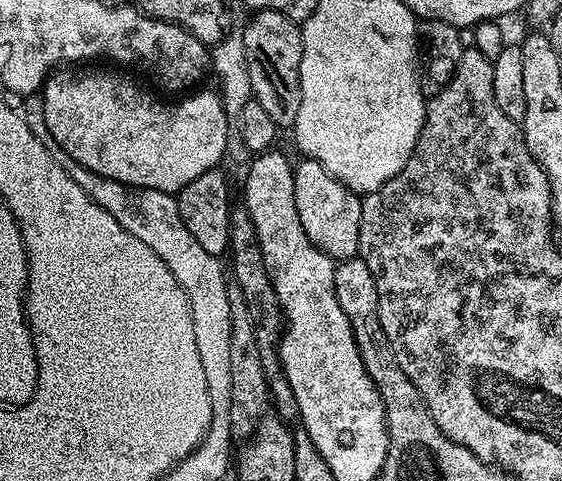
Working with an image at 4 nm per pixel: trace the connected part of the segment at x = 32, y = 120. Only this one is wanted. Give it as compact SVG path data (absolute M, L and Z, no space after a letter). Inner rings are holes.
M34 94L24 97L23 104L25 104L25 108L23 107L23 115L27 122L27 126L31 130L31 134L43 132L43 138L39 138L39 142L43 142L43 146L45 146L47 150L59 147L59 159L57 159L57 161L69 174L71 174L71 178L75 178L75 182L79 182L81 189L83 189L96 204L103 206L103 210L113 210L113 212L117 214L116 218L121 218L121 220L125 222L123 230L127 230L131 234L139 234L139 238L145 238L143 243L146 244L146 246L151 246L151 250L155 250L155 254L159 254L159 258L163 258L167 270L171 270L171 274L175 274L175 278L180 282L183 286L183 290L189 296L191 318L195 326L195 346L199 346L199 362L203 363L203 374L207 377L207 394L211 394L211 406L213 407L213 421L205 437L209 439L209 456L213 456L213 448L217 448L217 456L221 456L221 444L231 444L231 433L233 430L231 418L229 417L229 411L231 410L230 285L227 283L227 272L223 267L222 261L218 259L218 257L207 254L207 250L203 250L203 246L199 246L199 242L195 242L195 237L192 236L191 230L187 230L187 226L183 226L183 218L179 218L179 206L177 205L176 195L147 188L147 194L151 194L151 196L161 193L161 210L163 210L163 208L169 210L169 218L161 218L161 226L159 226L159 224L157 224L157 226L155 226L155 224L149 226L149 208L143 208L143 188L131 188L128 184L120 184L118 180L112 180L106 176L95 174L91 170L87 170L87 166L79 166L79 162L75 162L75 158L71 158L71 154L67 154L67 150L63 150L63 146L59 146L59 142L55 142L55 138L51 138L51 130L47 130L45 119L43 118L43 102L41 101L40 95Z

